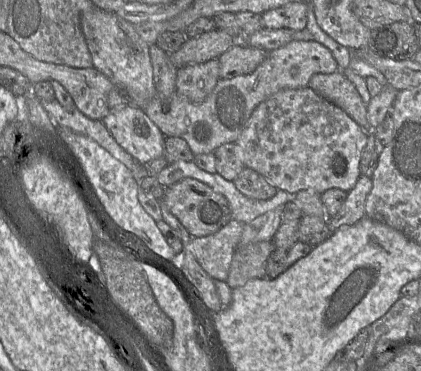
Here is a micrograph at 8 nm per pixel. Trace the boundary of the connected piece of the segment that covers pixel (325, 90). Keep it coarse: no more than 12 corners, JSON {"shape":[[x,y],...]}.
{"shape":[[342,70],[315,74],[308,87],[367,133],[367,106]]}

